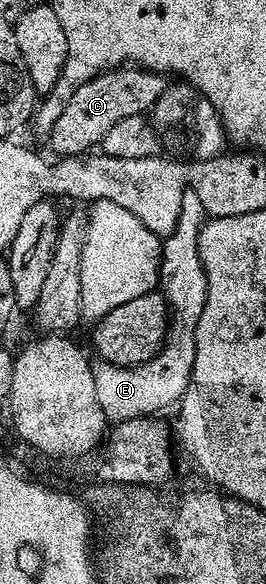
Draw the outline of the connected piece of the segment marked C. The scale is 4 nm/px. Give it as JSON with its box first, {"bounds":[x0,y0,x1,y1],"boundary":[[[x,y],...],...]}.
{"bounds":[46,66,165,156],"boundary":[[[133,66],[117,67],[94,76],[66,99],[62,116],[58,116],[58,124],[54,124],[52,131],[46,135],[46,142],[52,145],[53,155],[56,156],[87,155],[93,148],[99,147],[102,136],[106,136],[118,120],[151,111],[165,87],[165,75]]]}

